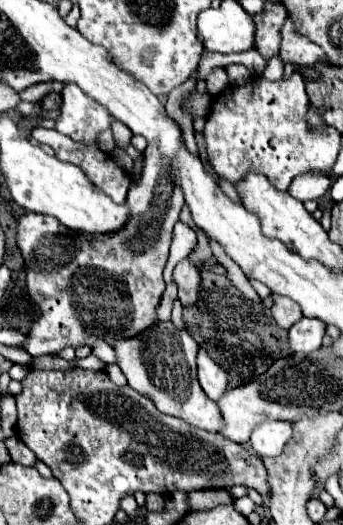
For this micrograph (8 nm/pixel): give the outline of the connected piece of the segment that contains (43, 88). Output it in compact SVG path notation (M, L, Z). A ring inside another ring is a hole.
M58 81L39 83L28 87L27 89L19 93L19 95L23 101L38 102L52 91L61 93L63 86L64 84Z

